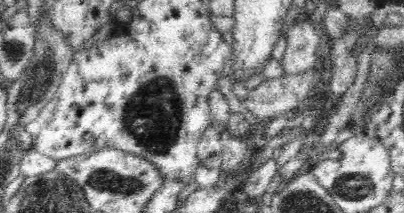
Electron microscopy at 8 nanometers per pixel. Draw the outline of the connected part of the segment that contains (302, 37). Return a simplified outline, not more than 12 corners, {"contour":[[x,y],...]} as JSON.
{"contour":[[299,17],[285,36],[285,74],[316,68],[321,38]]}

